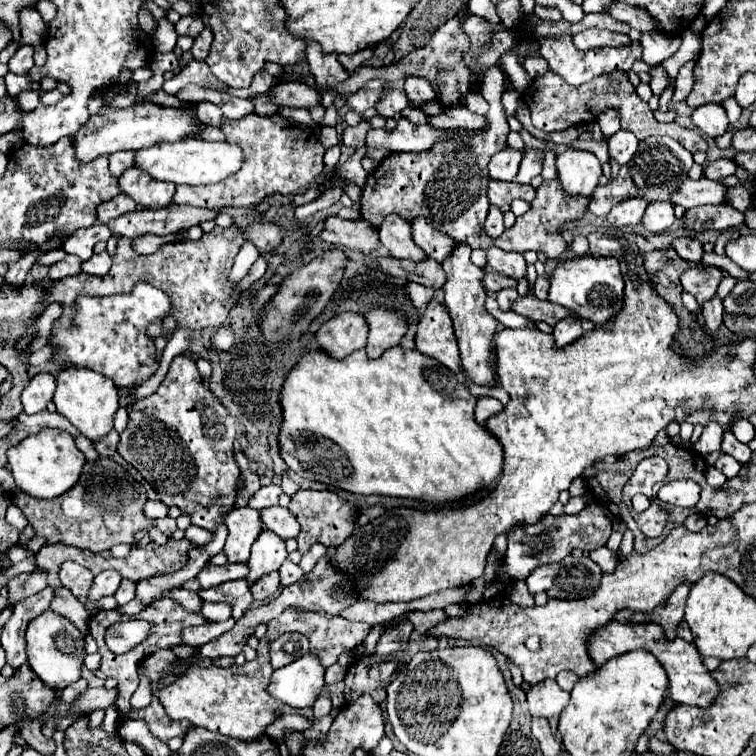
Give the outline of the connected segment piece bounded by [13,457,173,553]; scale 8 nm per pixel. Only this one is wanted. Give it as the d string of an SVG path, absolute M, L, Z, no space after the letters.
M97 457L95 461L87 461L79 479L79 485L73 485L67 493L55 499L39 499L23 491L17 491L13 495L13 503L23 511L35 535L45 537L47 545L65 543L101 553L119 543L131 545L137 531L149 531L151 527L157 527L163 535L171 537L173 519L149 519L143 513L143 507L147 503L145 489L111 457Z

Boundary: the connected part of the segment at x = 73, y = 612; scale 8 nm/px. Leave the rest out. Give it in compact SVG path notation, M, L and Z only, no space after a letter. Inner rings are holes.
M59 587L55 589L55 599L51 601L51 609L63 617L67 617L71 623L75 623L75 627L87 635L89 627L87 627L87 619L89 613L87 609L79 603L79 599L67 589L67 587Z

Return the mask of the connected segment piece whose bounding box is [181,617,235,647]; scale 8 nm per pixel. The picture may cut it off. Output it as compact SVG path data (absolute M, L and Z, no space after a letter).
M231 617L231 619L221 621L221 623L207 623L207 625L183 629L183 633L181 633L181 645L199 647L199 645L203 645L203 643L207 643L207 641L217 639L219 635L223 635L225 631L229 631L233 625L235 625L235 619Z

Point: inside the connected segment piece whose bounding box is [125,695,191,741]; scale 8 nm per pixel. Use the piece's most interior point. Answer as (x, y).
(163, 727)

